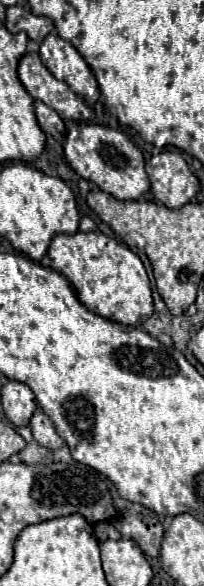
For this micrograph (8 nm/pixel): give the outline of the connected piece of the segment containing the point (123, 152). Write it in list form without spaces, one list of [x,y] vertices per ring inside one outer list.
[[[75,123],[67,131],[65,157],[77,175],[93,181],[99,189],[111,193],[117,199],[137,199],[149,189],[143,153],[121,131],[103,125]]]

